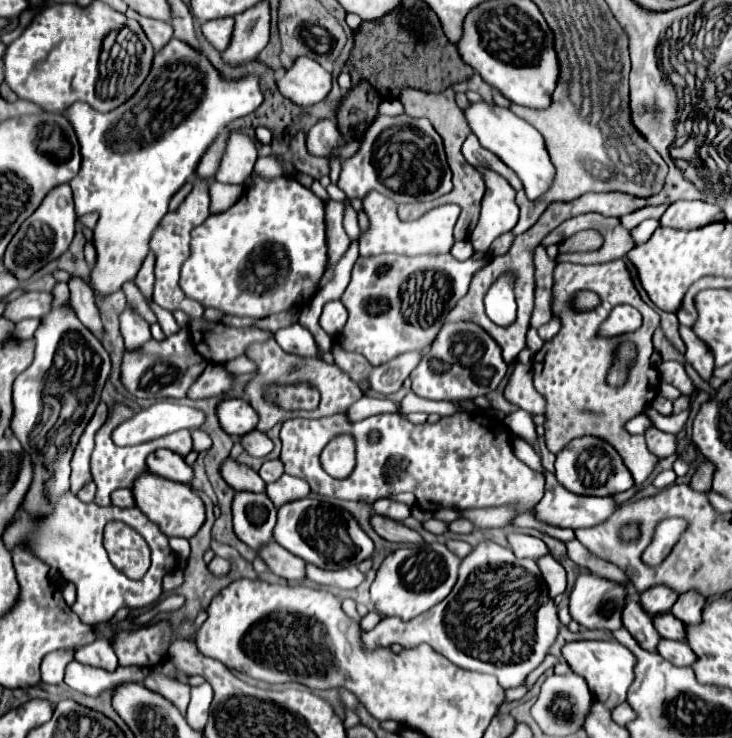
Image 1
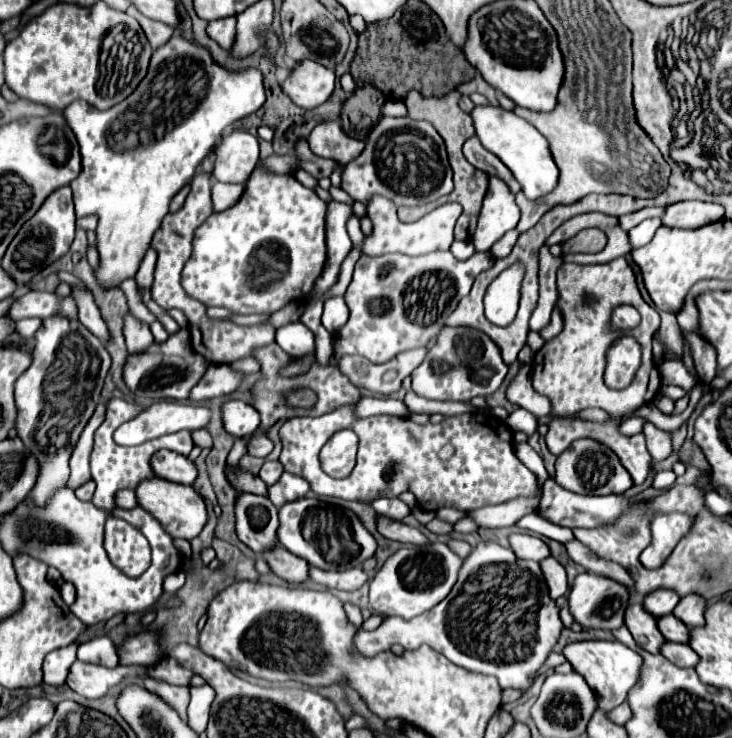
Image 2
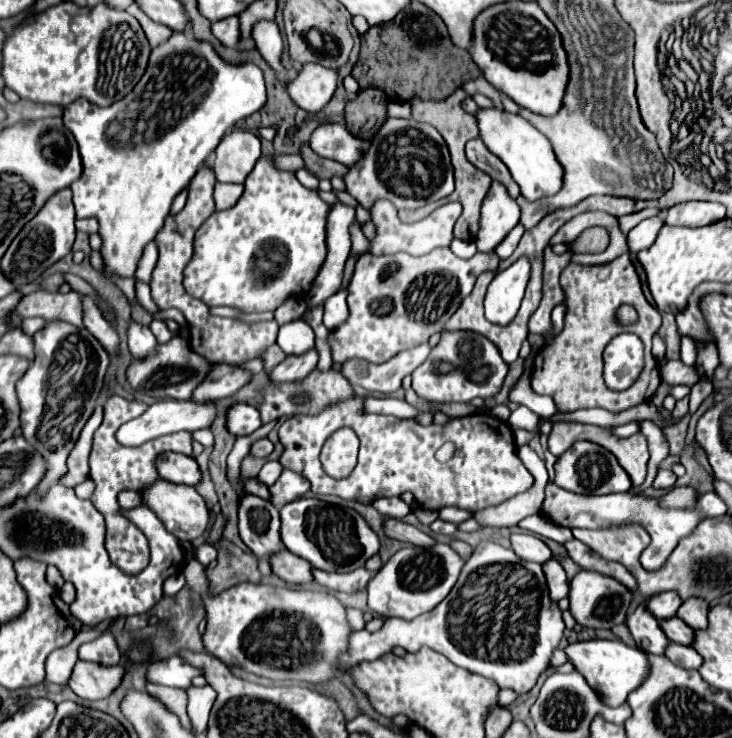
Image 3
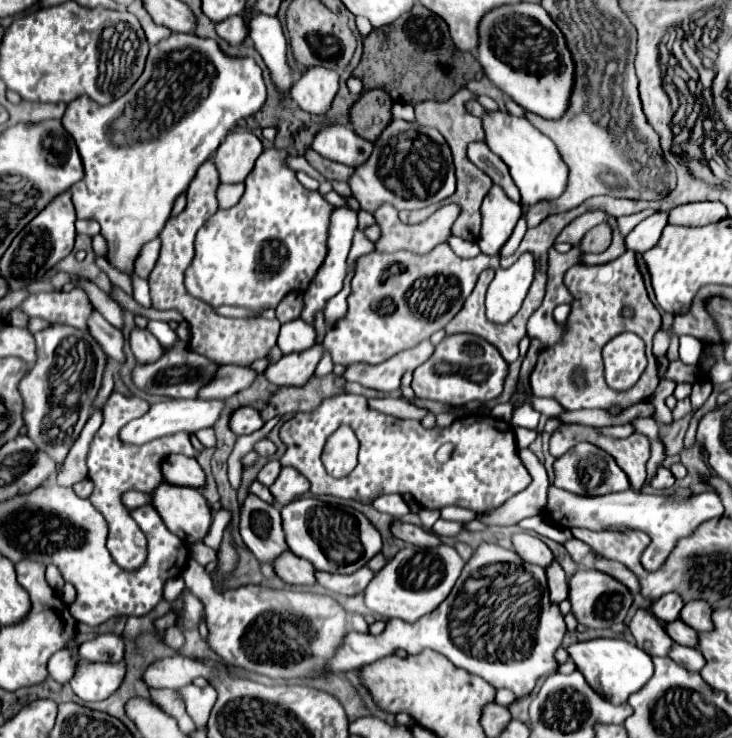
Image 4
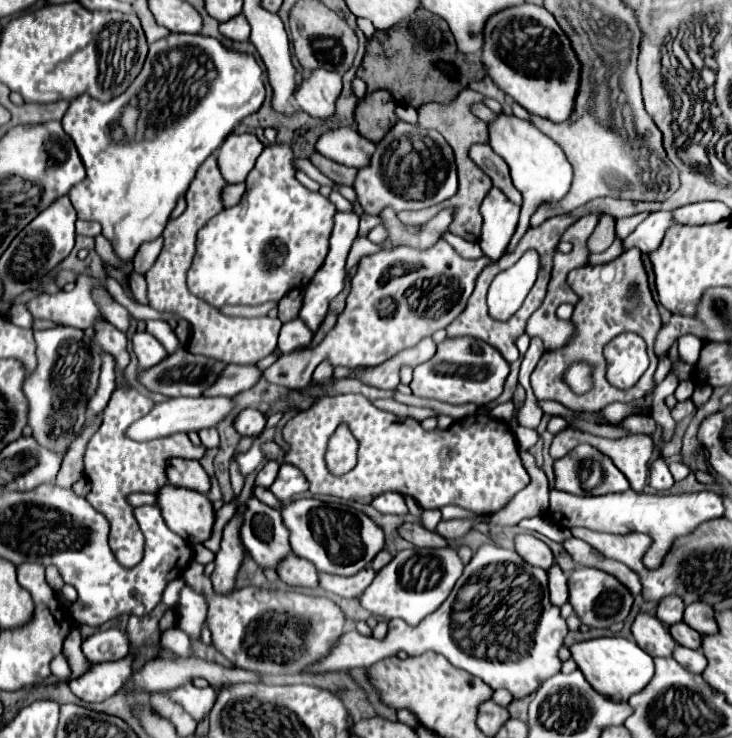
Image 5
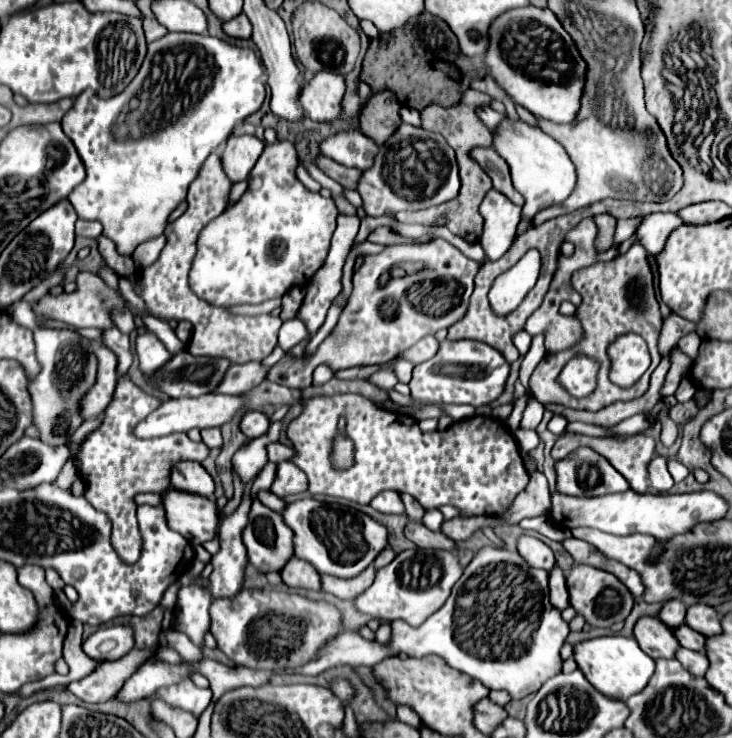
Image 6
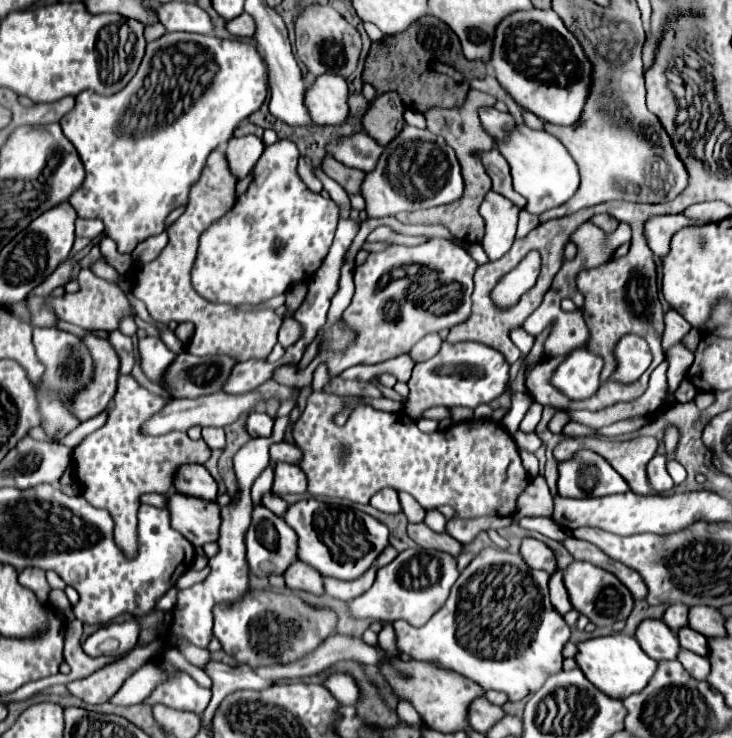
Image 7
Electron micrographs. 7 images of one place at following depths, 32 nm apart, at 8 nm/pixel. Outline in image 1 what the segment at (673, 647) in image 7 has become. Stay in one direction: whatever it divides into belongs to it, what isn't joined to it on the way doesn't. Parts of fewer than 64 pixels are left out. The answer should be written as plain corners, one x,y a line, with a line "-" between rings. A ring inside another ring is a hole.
628,602
622,612
622,622
626,630
632,634
632,638
648,652
656,652
658,642
662,640
658,636
658,630
654,628
652,616
636,602

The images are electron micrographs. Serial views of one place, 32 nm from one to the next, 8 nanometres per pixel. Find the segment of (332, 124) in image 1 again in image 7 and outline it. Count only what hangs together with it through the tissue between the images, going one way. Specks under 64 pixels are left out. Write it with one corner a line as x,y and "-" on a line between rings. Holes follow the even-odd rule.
358,132
350,138
340,140
338,144
330,144
328,152
350,168
372,172
376,168
378,156
382,154
382,146
378,146
378,142
366,132

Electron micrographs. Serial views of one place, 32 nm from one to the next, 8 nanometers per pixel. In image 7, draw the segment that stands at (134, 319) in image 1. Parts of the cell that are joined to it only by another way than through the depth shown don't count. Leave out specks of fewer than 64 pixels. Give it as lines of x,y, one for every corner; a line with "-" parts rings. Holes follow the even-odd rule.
144,338
144,340
138,340
138,350
140,350
140,358
142,358
142,370
144,374
160,384
160,386
168,386
166,380
164,380
164,374
168,372
170,364
174,362
176,354
172,350
166,348
166,344
160,340
160,338

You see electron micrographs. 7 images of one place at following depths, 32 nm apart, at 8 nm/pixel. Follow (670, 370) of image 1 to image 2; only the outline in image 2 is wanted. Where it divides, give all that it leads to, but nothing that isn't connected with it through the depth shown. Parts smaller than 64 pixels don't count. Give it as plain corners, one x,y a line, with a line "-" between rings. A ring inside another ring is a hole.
664,360
658,366
662,384
674,384
684,390
692,390
692,386
698,382
696,376
682,364
682,360

